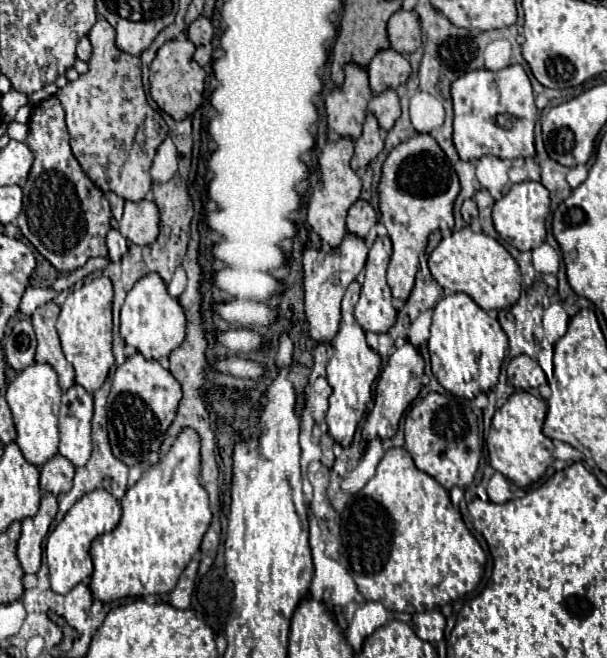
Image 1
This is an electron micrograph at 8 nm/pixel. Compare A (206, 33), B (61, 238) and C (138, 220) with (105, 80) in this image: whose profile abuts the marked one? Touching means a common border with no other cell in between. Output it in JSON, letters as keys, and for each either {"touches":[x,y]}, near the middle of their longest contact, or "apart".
{"A":"apart","B":{"touches":[71,149]},"C":{"touches":[138,200]}}

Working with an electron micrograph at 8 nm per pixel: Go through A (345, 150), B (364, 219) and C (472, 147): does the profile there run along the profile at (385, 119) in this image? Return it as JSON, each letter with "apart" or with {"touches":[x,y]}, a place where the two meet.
{"A":"apart","B":"apart","C":"apart"}

